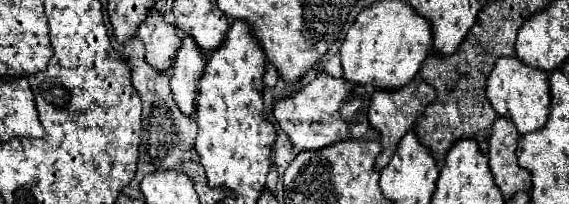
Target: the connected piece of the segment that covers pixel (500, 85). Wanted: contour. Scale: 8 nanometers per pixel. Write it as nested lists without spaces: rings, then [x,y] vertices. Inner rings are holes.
[[[501,56],[495,62],[493,72],[487,78],[487,98],[493,110],[505,118],[511,118],[519,134],[529,134],[545,126],[549,116],[549,74],[545,70],[535,70],[525,62],[519,62],[517,56]]]

